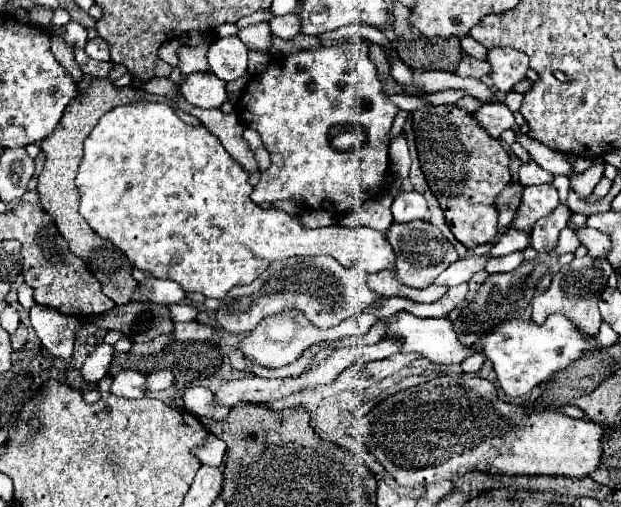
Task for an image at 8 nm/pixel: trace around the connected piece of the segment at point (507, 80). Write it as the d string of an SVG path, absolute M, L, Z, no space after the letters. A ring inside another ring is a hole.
M491 48L487 62L491 64L491 78L495 88L505 92L521 82L529 70L529 56L515 48Z

